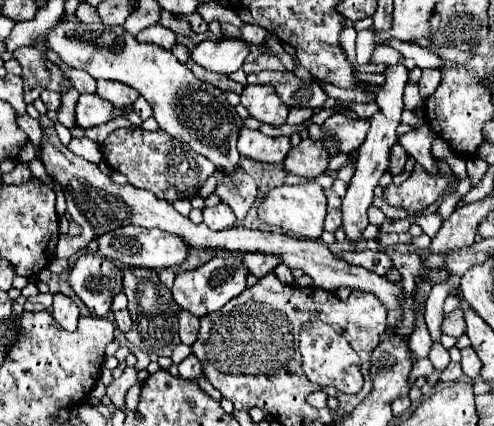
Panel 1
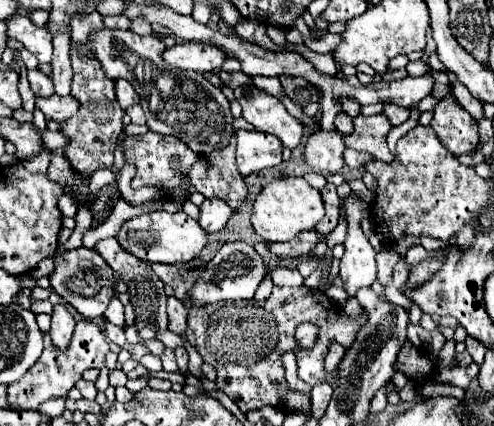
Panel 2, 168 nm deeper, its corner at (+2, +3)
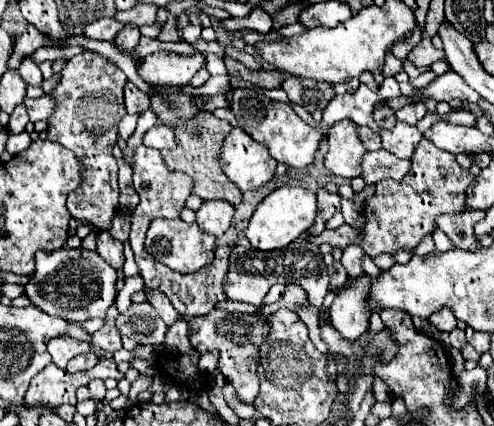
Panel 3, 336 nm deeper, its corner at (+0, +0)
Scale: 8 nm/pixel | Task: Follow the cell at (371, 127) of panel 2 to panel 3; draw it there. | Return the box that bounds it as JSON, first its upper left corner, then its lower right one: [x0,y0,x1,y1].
[378,122,422,158]

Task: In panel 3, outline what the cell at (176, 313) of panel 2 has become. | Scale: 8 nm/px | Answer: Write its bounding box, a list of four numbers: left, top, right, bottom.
[146,290,182,326]

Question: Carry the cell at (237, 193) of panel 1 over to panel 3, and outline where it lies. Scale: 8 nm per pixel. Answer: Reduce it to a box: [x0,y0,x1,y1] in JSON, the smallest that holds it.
[162,112,242,206]

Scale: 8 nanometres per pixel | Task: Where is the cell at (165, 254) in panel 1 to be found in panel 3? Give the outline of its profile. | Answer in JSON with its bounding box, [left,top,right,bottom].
[144,218,216,272]

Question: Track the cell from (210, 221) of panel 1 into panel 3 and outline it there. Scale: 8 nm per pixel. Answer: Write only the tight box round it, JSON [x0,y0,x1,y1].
[196,200,234,236]

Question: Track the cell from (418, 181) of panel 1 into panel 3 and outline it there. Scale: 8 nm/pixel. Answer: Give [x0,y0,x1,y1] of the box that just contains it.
[306,136,474,258]

